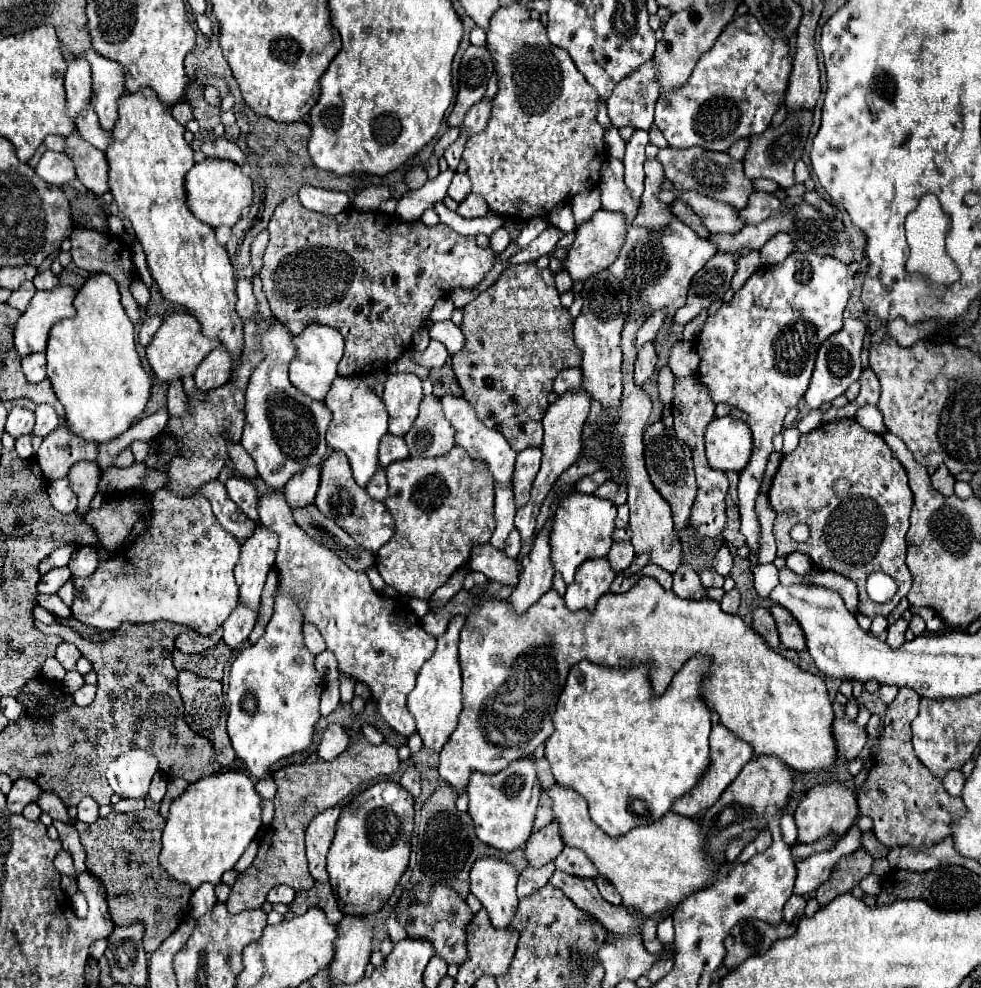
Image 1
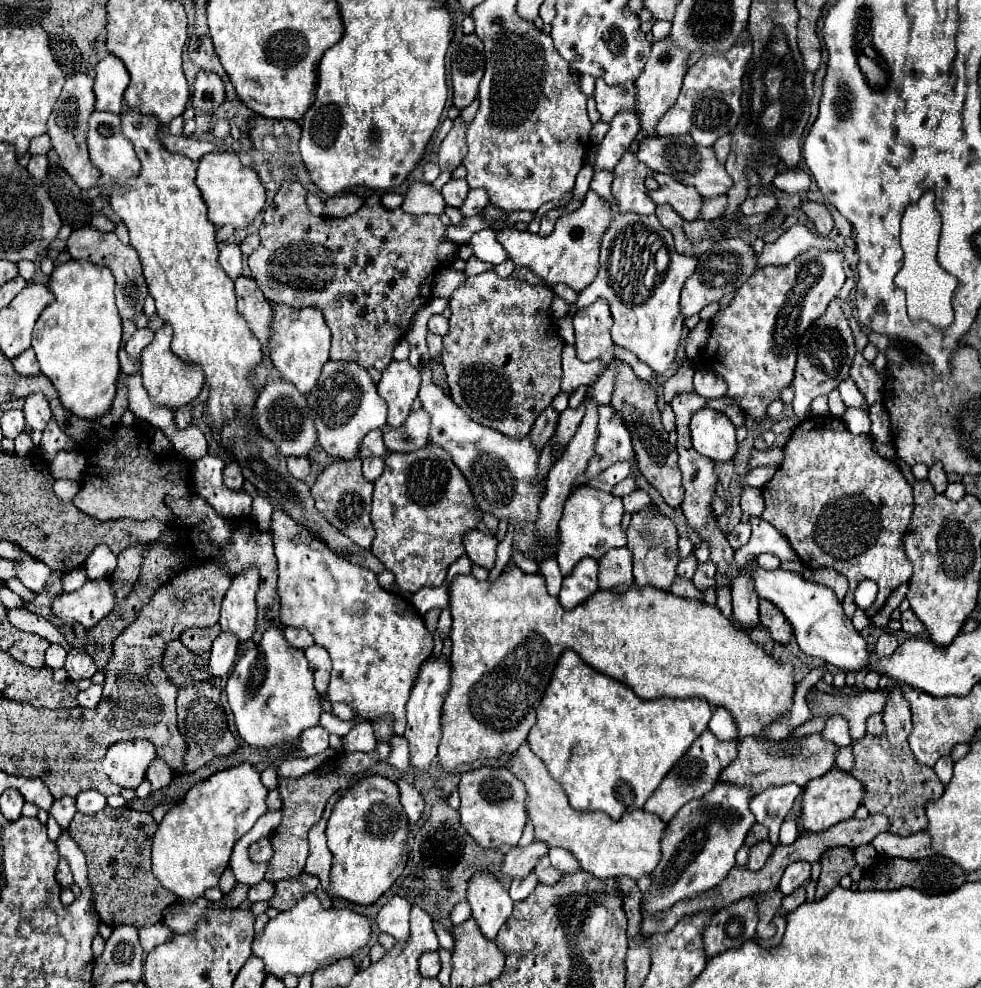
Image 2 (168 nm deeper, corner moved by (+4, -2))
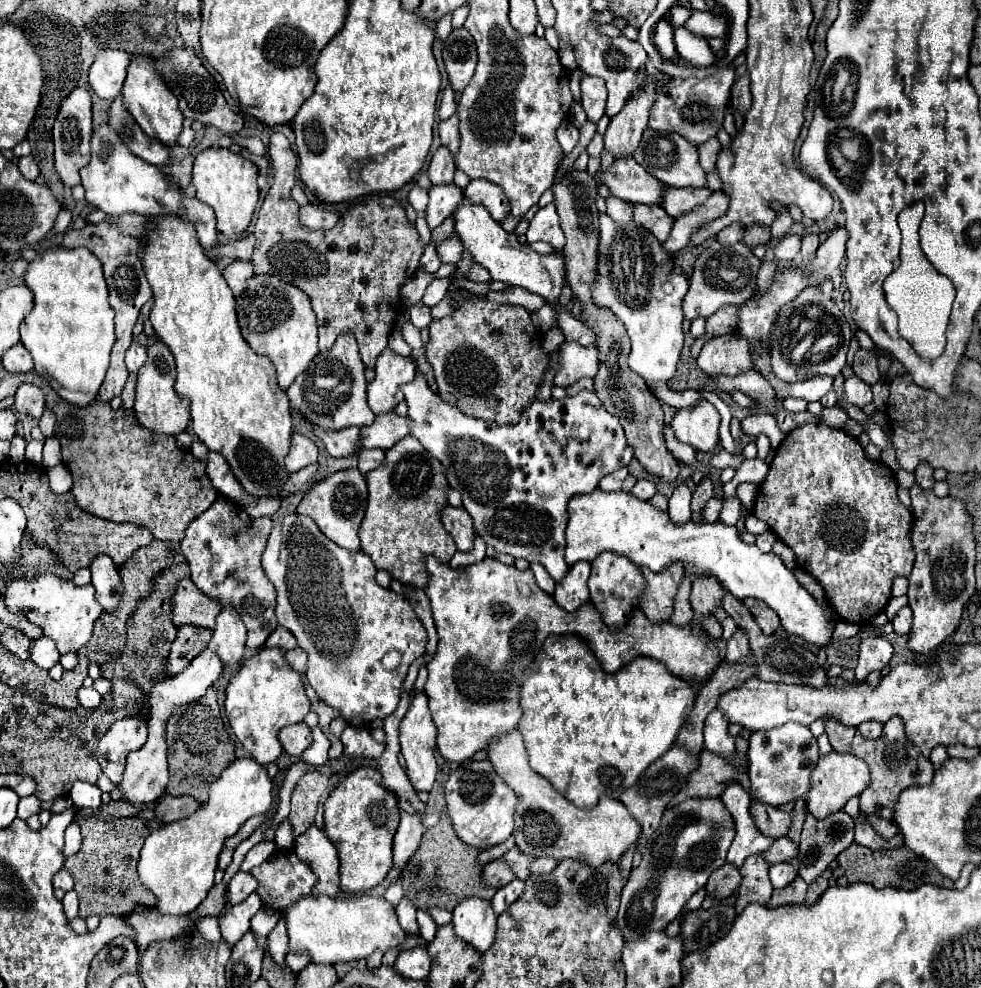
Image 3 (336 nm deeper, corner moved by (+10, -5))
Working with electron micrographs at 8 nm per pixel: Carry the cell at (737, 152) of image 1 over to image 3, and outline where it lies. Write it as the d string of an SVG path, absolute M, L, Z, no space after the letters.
M710 138L702 144L698 144L698 154L700 154L700 166L704 168L704 172L712 172L714 166L716 166L716 158L718 158L718 152L720 152L720 142L718 138Z

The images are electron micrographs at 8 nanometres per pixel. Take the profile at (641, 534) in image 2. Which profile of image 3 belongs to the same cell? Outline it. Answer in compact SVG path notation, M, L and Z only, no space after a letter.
M670 564L662 572L650 572L642 568L646 578L646 592L640 598L640 610L650 622L668 622L674 612L674 596L680 580L684 578L682 564Z

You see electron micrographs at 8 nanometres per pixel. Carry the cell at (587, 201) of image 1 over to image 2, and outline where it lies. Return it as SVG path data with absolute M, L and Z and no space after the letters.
M596 171L594 177L592 177L592 183L590 183L590 189L596 191L600 197L610 197L612 191L610 191L610 183L612 183L612 171Z

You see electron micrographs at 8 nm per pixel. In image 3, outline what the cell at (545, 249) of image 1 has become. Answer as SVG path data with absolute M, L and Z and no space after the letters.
M548 204L536 212L536 216L530 220L530 226L526 230L528 242L544 240L554 250L564 248L564 234L560 228L560 216L556 214L556 206Z

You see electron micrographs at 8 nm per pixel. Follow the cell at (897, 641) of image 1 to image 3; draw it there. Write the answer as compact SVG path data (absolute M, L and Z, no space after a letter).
M868 636L860 644L858 664L854 668L856 680L864 682L864 678L872 670L882 670L892 658L892 644L884 636Z

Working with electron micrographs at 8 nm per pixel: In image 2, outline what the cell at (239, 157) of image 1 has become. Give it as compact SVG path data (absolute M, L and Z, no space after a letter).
M160 131L160 141L164 143L164 147L172 153L180 153L192 161L198 161L200 157L204 157L206 153L214 153L218 151L216 143L210 141L196 141L192 137L174 137L168 131Z

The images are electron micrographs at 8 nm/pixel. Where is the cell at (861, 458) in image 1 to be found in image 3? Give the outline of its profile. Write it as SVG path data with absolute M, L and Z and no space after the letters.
M818 422L792 430L776 450L776 458L758 488L754 506L756 516L794 550L798 568L810 572L820 582L830 606L844 622L862 624L884 612L890 600L892 580L896 576L908 576L912 570L916 558L910 538L912 514L896 496L896 478L886 464L870 460L858 440L842 428L836 430Z

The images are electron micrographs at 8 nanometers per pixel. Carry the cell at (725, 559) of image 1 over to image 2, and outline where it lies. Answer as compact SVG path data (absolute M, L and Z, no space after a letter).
M706 561L706 563L700 563L700 565L698 565L692 581L694 581L696 589L704 589L704 587L716 585L714 575L716 575L716 565L712 565L712 561Z

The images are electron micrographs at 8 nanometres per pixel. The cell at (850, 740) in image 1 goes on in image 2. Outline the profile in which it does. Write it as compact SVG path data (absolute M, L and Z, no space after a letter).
M808 735L808 737L800 739L798 753L794 753L792 757L784 757L772 749L772 743L762 743L762 741L748 737L738 743L738 759L732 761L722 771L720 781L746 785L748 789L752 789L752 793L760 793L772 785L784 785L784 783L796 783L796 785L806 787L806 783L810 779L822 777L826 771L830 771L834 767L838 749L840 747L836 743L826 741L822 735Z

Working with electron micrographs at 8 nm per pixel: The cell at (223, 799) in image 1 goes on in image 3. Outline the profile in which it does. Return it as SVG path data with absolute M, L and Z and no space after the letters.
M236 758L210 786L210 800L206 804L186 820L176 820L154 830L140 850L138 876L156 896L158 912L186 916L196 910L214 884L218 854L224 848L224 840L236 834L250 816L268 812L270 804L272 778L266 774L266 768L254 758Z

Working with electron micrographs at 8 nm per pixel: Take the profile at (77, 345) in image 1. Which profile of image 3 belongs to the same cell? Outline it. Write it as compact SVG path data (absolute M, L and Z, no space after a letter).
M44 248L38 250L36 258L28 264L24 282L34 294L34 308L22 320L20 342L32 354L34 370L44 376L66 402L76 406L90 404L106 376L114 344L114 310L108 304L108 288L102 276L100 260L88 252L88 248Z

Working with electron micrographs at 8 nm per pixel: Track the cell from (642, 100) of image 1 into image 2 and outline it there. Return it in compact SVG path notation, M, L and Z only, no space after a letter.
M596 81L596 107L602 115L602 121L610 123L620 109L628 109L636 113L636 87L634 81L626 81L624 85L606 85L604 81Z

